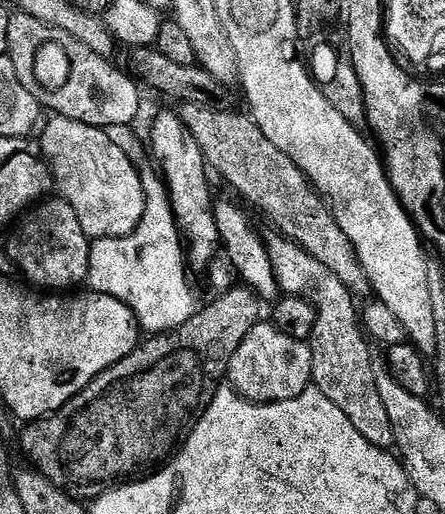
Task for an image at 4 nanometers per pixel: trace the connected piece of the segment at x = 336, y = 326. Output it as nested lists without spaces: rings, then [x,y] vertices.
[[[270,231],[264,237],[267,253],[271,259],[271,267],[281,292],[287,297],[298,297],[306,300],[315,311],[315,325],[308,340],[312,351],[312,385],[320,390],[348,419],[352,419],[352,427],[368,439],[377,449],[387,451],[395,448],[391,420],[384,411],[383,400],[376,389],[373,377],[374,361],[366,347],[367,338],[360,326],[360,317],[354,311],[355,294],[351,293],[320,259],[312,259],[308,251],[304,251],[294,241],[282,236],[277,231]]]

